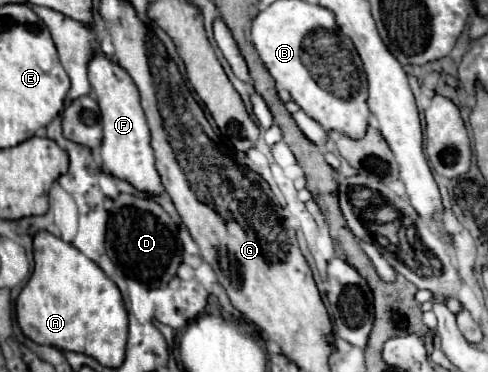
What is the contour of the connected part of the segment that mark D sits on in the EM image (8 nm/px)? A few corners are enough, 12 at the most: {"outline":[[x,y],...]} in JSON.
{"outline":[[119,194],[111,260],[163,288],[181,264],[177,224],[151,198]]}

